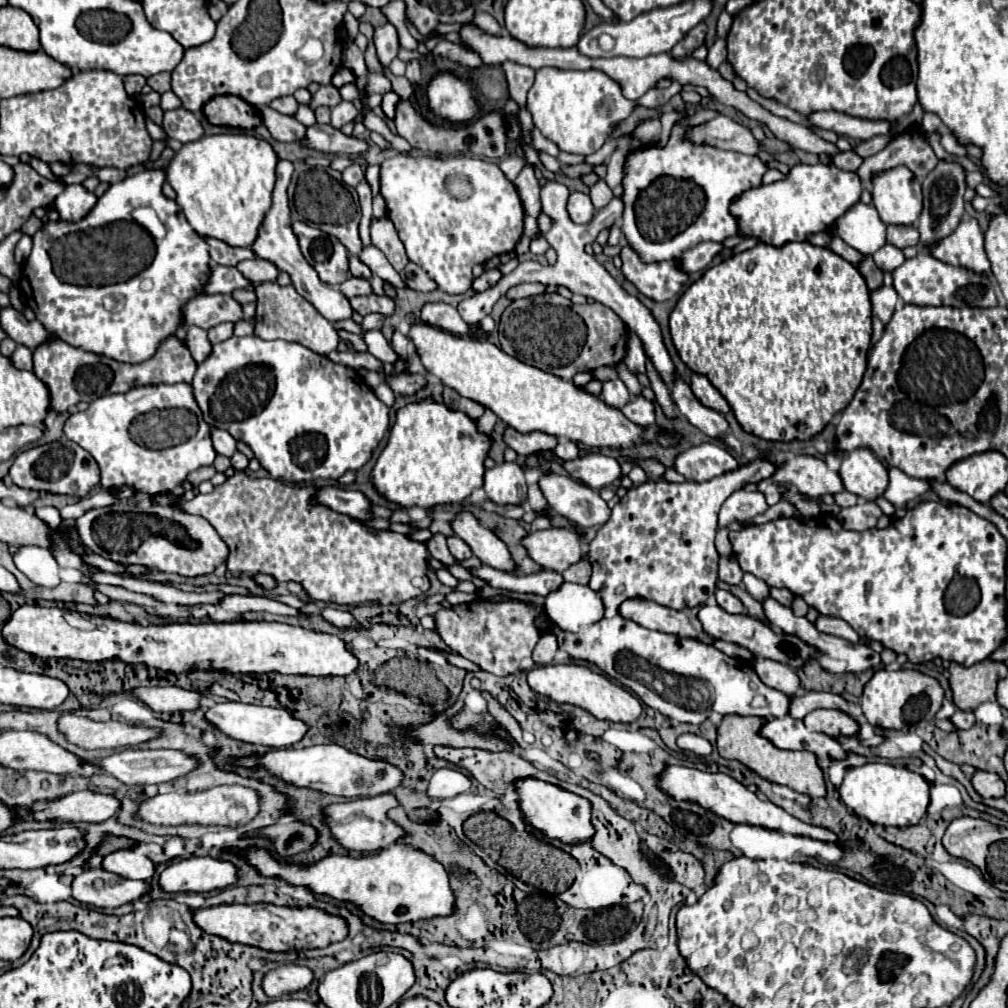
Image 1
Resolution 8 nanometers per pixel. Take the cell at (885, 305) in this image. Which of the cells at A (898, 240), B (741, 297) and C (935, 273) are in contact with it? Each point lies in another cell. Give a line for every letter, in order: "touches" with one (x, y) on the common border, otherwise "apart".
A: apart
B: touches (872, 319)
C: touches (896, 293)

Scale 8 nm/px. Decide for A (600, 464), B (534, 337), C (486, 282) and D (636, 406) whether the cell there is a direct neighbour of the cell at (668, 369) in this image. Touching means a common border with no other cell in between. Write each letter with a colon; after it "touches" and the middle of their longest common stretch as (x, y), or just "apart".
A: apart
B: touches (613, 312)
C: touches (489, 287)
D: apart

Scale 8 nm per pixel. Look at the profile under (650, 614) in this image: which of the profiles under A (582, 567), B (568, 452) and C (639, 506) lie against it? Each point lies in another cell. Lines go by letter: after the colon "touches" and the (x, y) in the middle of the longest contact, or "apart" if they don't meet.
A: apart
B: apart
C: touches (652, 601)

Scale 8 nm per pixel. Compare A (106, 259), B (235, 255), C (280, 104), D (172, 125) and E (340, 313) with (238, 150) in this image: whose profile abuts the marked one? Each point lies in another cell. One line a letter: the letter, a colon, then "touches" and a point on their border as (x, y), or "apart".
A: touches (187, 221)
B: touches (227, 243)
C: apart
D: touches (194, 140)
E: touches (270, 204)

